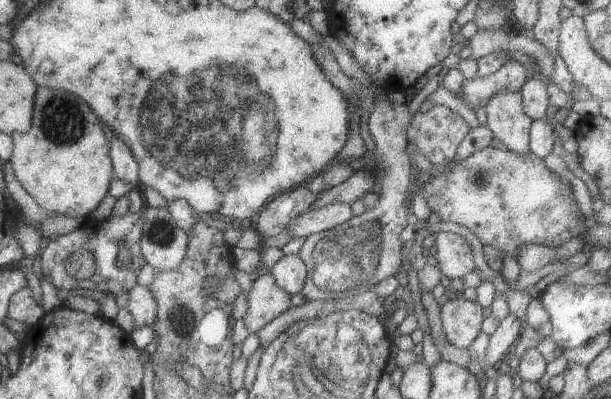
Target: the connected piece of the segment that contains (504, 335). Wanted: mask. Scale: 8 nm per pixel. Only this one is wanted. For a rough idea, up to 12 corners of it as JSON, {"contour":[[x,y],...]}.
{"contour":[[509,313],[490,337],[483,366],[503,362],[524,325]]}

